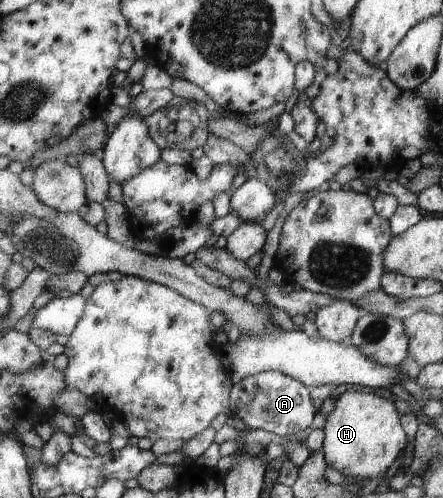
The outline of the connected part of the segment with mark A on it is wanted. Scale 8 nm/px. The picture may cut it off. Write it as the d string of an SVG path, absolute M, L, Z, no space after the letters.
M265 371L237 382L231 391L231 414L237 415L251 430L262 429L293 437L313 425L318 409L311 397L312 388L279 371Z

